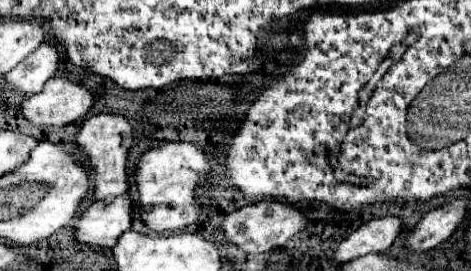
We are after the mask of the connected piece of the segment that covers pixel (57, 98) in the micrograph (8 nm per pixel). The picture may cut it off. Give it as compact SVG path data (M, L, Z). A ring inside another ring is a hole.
M52 77L44 89L20 103L20 113L26 121L38 127L62 127L86 115L94 95L80 83L66 77Z

